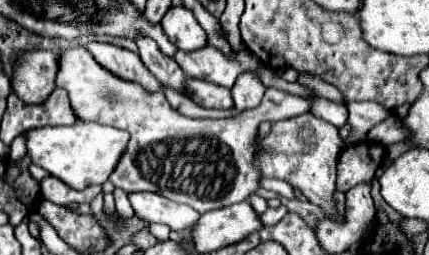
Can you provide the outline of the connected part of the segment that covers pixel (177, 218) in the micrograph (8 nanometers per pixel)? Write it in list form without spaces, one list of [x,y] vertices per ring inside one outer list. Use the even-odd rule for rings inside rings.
[[[133,192],[133,194],[129,194],[129,202],[131,202],[137,218],[141,218],[145,222],[167,224],[173,232],[185,230],[199,220],[199,214],[193,208],[165,200],[163,196],[157,196],[157,194]]]

